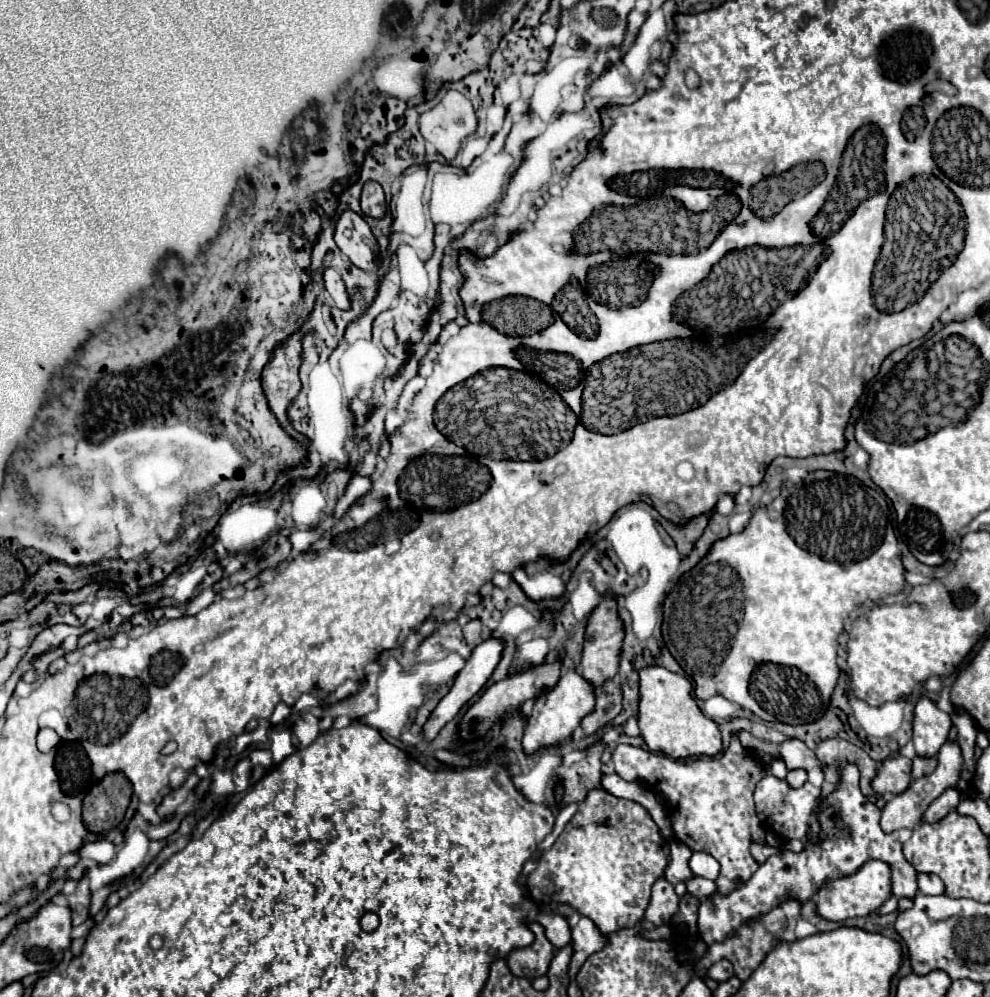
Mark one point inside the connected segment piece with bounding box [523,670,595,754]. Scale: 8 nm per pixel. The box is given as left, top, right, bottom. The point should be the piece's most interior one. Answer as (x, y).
(554, 718)

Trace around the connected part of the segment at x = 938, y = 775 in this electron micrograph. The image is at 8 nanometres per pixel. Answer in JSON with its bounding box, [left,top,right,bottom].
[881,742,963,834]

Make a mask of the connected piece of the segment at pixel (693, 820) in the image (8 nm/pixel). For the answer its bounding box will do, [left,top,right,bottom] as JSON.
[613,736,767,894]

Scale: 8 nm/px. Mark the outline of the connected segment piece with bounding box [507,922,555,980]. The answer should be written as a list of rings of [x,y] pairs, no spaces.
[[[531,922],[531,932],[535,934],[535,942],[527,948],[517,948],[509,954],[507,964],[511,972],[519,978],[535,980],[543,974],[547,974],[549,964],[553,960],[553,944],[547,940],[545,930],[541,924]]]

